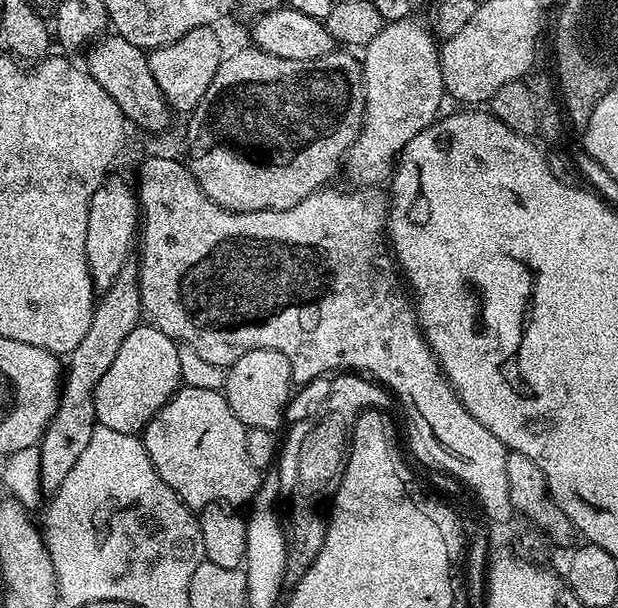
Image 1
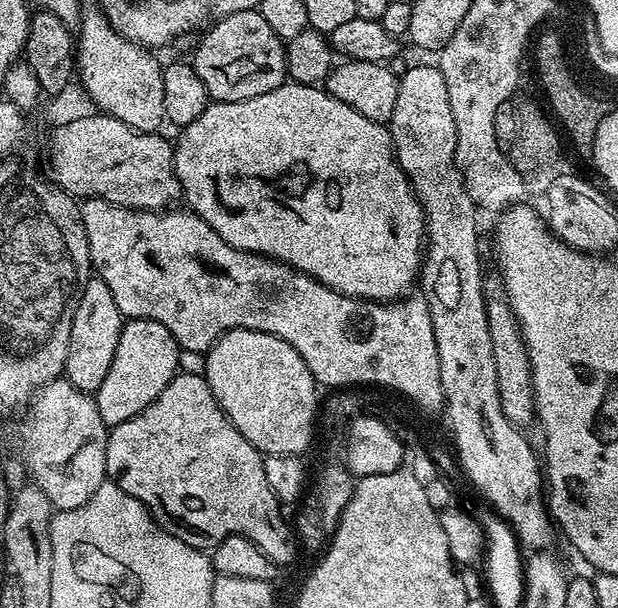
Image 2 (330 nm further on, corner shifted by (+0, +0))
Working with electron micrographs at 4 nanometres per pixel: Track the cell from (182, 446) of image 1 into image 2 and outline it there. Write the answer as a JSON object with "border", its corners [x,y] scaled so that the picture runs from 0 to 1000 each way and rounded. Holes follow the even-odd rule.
{"border":[[[291,612],[272,630],[269,641],[262,641],[262,648],[256,648],[256,655],[249,655],[249,661],[243,661],[243,668],[236,668],[236,674],[217,681],[217,688],[204,688],[204,694],[180,699],[172,727],[172,783],[180,794],[204,806],[204,813],[210,813],[210,819],[235,829],[239,836],[239,847],[264,865],[270,875],[282,878],[282,885],[294,885],[294,891],[301,891],[307,898],[325,905],[341,905],[353,891],[359,891],[359,885],[396,882],[405,885],[405,891],[411,891],[411,898],[417,898],[417,905],[424,905],[424,911],[430,911],[430,918],[437,918],[450,931],[469,926],[479,914],[481,883],[476,880],[474,863],[466,855],[460,857],[460,849],[453,844],[455,824],[448,822],[430,793],[427,750],[369,692],[369,683],[356,673],[354,661],[346,655],[337,627],[328,618]]]}

